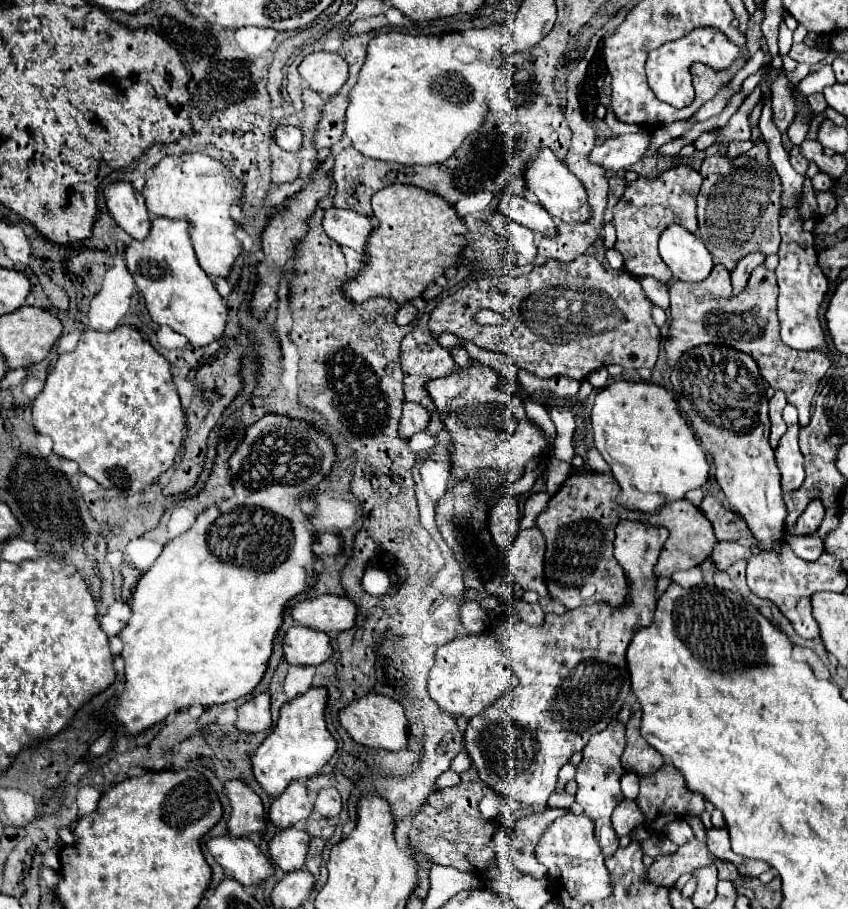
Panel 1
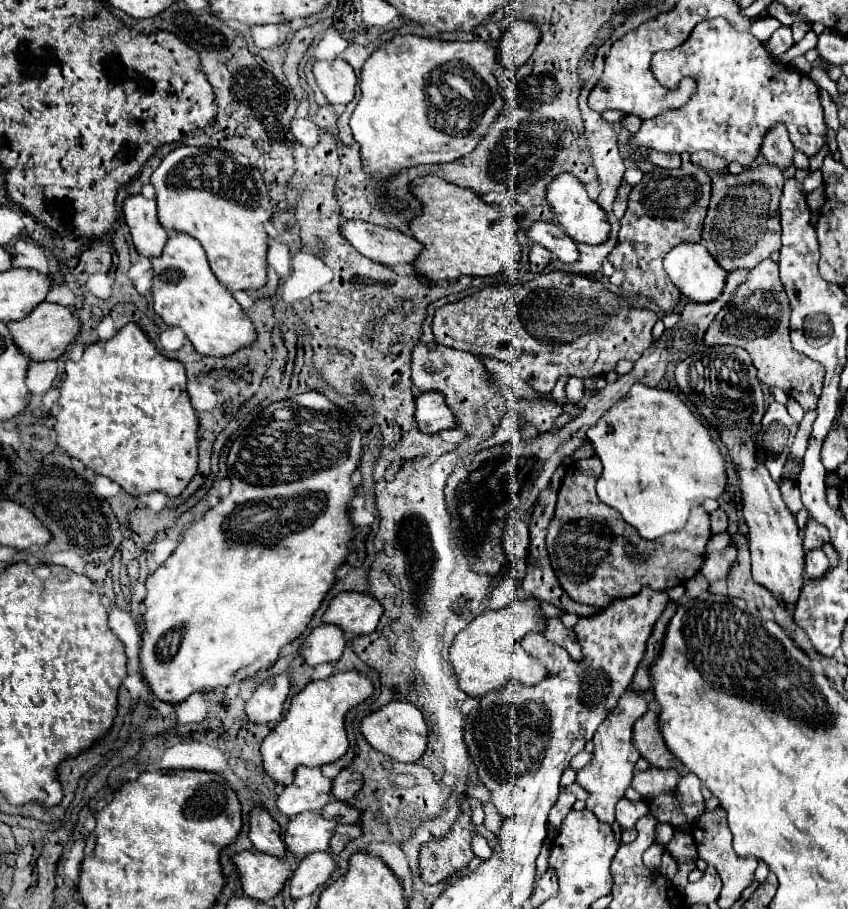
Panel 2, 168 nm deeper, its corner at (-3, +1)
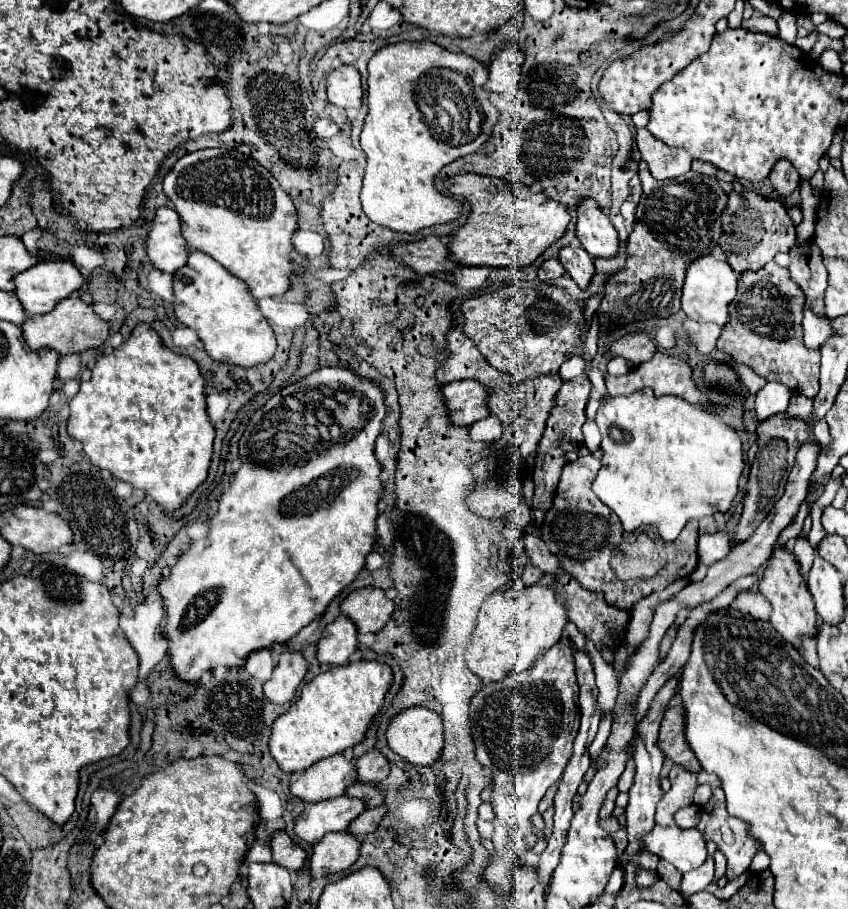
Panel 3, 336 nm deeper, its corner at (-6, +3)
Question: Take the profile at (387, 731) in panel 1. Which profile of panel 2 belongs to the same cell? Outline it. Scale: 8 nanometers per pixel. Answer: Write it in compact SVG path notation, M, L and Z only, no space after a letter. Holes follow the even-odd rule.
M390 702L376 710L374 714L362 720L362 734L364 738L382 754L398 760L398 762L418 762L428 744L428 726L424 722L422 712L410 702Z

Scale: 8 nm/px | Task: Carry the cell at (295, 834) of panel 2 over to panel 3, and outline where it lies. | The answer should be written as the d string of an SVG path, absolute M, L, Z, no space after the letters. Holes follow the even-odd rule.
M347 796L307 804L295 820L295 836L307 844L317 844L329 832L345 832L361 812L363 802Z

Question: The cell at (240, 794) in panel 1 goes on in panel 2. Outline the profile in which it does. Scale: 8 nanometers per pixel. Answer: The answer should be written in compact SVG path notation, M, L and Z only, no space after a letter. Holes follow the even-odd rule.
M264 808L252 810L248 838L252 840L254 848L264 854L270 854L276 858L286 856L286 848L280 838L280 826L278 826L278 822L272 820L272 816Z

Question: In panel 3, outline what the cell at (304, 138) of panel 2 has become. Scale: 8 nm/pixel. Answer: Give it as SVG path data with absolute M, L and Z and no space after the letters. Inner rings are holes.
M317 120L313 124L313 132L315 132L317 138L329 140L329 138L333 138L339 132L339 126L335 122L331 122L331 120Z

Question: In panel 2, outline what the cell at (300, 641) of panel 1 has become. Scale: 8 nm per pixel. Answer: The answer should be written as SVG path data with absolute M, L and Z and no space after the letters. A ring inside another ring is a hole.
M324 624L308 634L300 648L300 654L308 666L318 666L324 662L336 662L342 656L344 646L344 632L334 624Z

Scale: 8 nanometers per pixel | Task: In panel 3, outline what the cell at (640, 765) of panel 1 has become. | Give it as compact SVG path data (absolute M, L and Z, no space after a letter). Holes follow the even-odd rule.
M667 708L661 730L659 730L659 748L665 754L665 758L675 760L675 764L683 766L689 772L699 772L699 762L691 754L691 748L687 746L683 738L683 708Z

